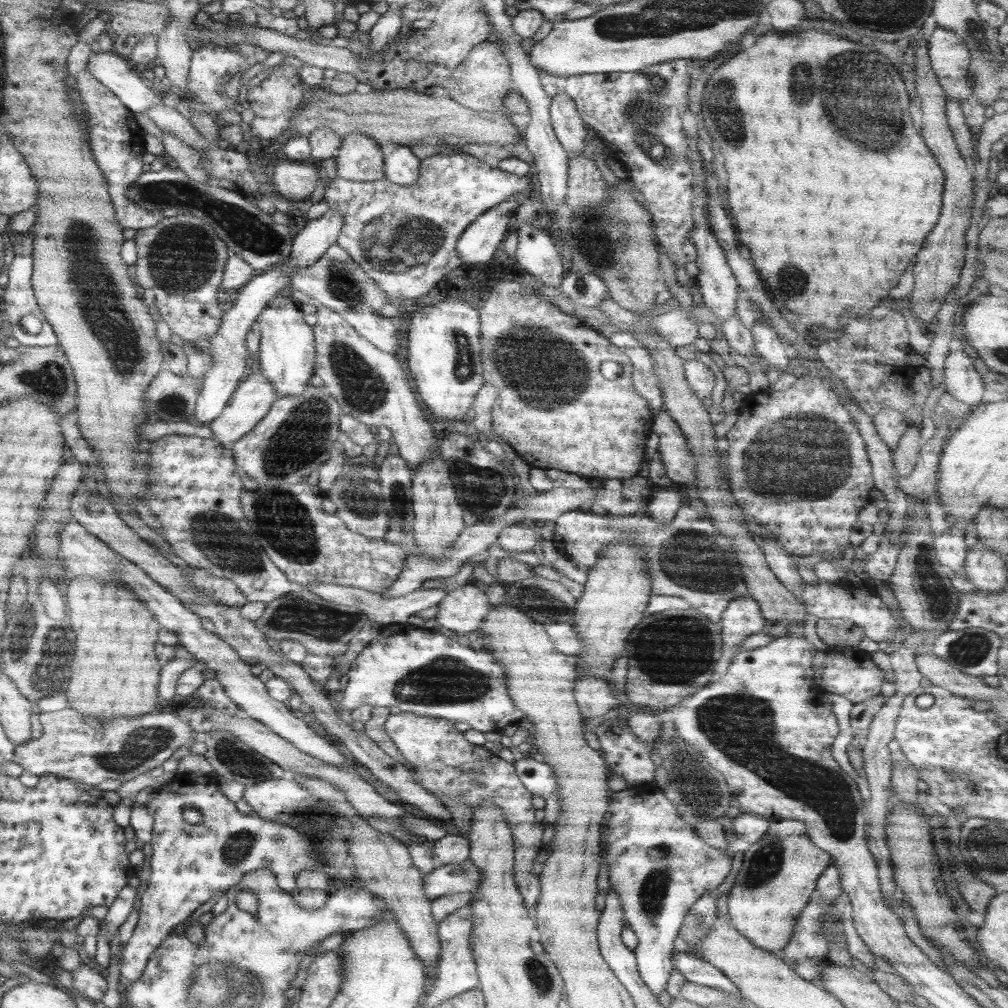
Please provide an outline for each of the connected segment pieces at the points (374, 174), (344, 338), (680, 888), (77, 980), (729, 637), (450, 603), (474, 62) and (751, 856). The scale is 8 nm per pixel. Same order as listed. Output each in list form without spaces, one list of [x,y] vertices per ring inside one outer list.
[[[354,133],[341,141],[335,159],[338,177],[356,182],[375,181],[384,177],[384,154],[380,144],[366,135]]]
[[[322,305],[313,310],[317,312],[318,320],[313,326],[316,354],[314,374],[320,377],[322,384],[324,384],[323,388],[330,394],[330,397],[338,402],[342,414],[348,414],[369,427],[386,426],[392,432],[393,442],[398,446],[399,456],[412,468],[426,462],[435,448],[438,447],[435,437],[437,428],[433,422],[426,419],[427,414],[418,406],[416,394],[413,392],[412,380],[410,376],[404,374],[400,360],[395,358],[394,354],[382,352],[376,346],[372,346],[372,343],[360,336],[337,312]]]
[[[628,786],[623,791],[612,792],[609,799],[608,822],[606,822],[606,864],[610,885],[619,896],[623,908],[625,926],[631,928],[638,944],[633,948],[637,969],[642,982],[655,997],[666,989],[672,967],[674,941],[679,934],[684,917],[689,908],[701,895],[723,884],[732,868],[732,855],[729,849],[716,849],[708,846],[688,823],[682,821],[674,807],[660,788],[650,786],[635,791]]]
[[[83,961],[80,966],[71,971],[73,994],[83,996],[93,1003],[100,1005],[100,1000],[107,990],[107,982],[102,973],[90,968],[89,961]]]
[[[748,595],[735,598],[722,613],[719,623],[724,642],[722,652],[729,652],[732,648],[737,653],[745,638],[761,632],[764,624],[766,620],[762,617],[758,602]]]
[[[476,582],[447,590],[437,606],[436,622],[462,636],[476,636],[478,632],[472,630],[486,619],[491,608],[483,586]]]
[[[486,39],[474,46],[468,56],[457,66],[457,69],[443,82],[448,97],[466,108],[476,112],[502,111],[509,114],[503,105],[503,98],[512,91],[510,88],[510,65],[506,55],[496,42]]]
[[[771,822],[764,836],[744,849],[744,864],[728,895],[728,921],[754,946],[781,955],[790,942],[797,916],[810,902],[816,880],[831,861],[830,854],[810,841],[802,822]]]

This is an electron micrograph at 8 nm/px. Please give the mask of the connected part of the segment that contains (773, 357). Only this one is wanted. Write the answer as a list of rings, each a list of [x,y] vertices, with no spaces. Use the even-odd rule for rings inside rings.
[[[754,324],[752,332],[757,356],[764,358],[770,368],[778,368],[782,373],[788,365],[794,364],[787,356],[785,341],[766,324]]]

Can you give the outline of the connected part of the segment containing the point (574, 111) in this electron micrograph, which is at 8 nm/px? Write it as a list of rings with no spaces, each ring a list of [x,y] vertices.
[[[565,92],[555,94],[551,97],[549,115],[556,139],[558,139],[560,144],[566,149],[568,156],[573,157],[577,155],[584,148],[587,132],[585,122],[582,120],[574,100],[568,97]]]

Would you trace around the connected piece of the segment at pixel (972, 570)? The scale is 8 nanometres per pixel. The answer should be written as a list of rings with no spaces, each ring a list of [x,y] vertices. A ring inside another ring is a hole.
[[[978,541],[968,551],[964,576],[980,590],[980,592],[994,592],[1006,586],[1006,564],[994,552],[984,548]]]

